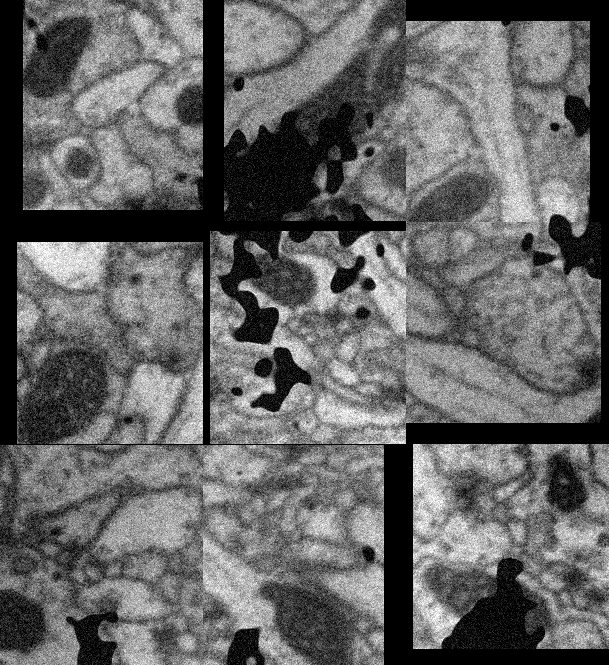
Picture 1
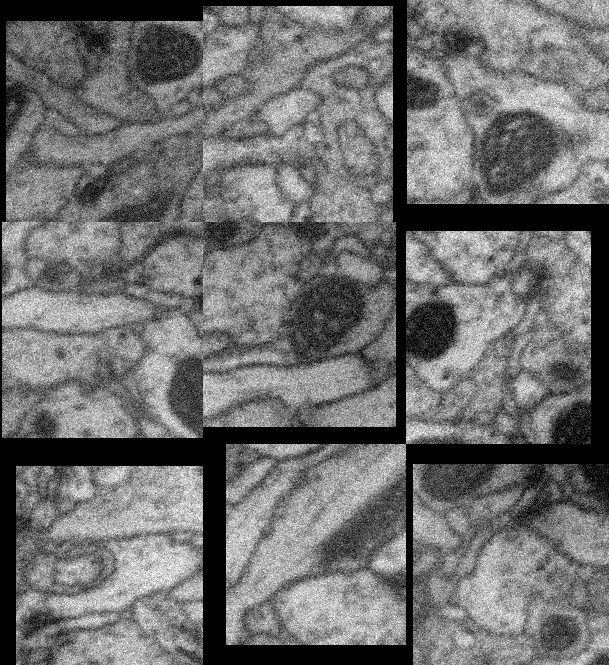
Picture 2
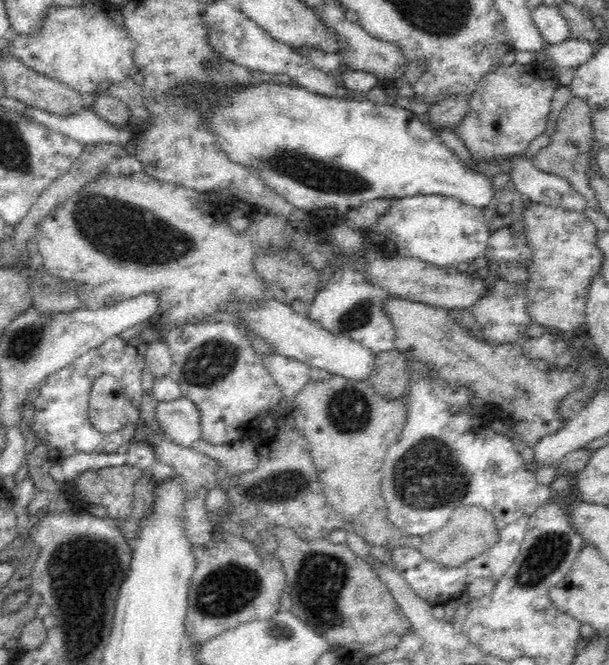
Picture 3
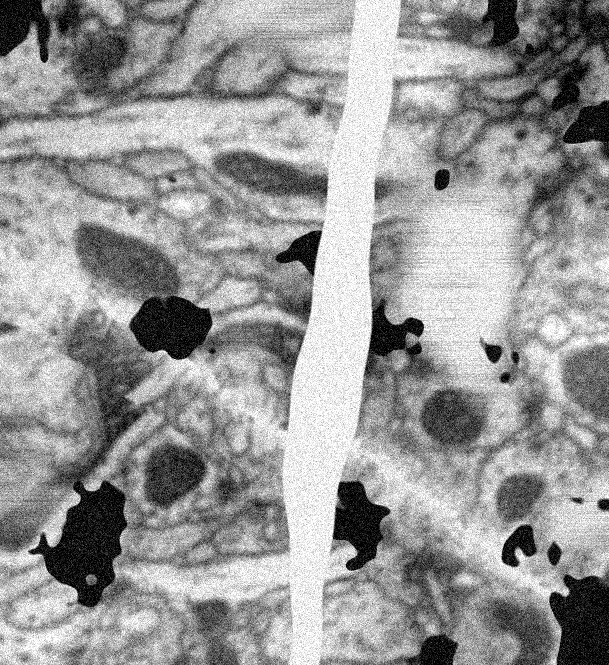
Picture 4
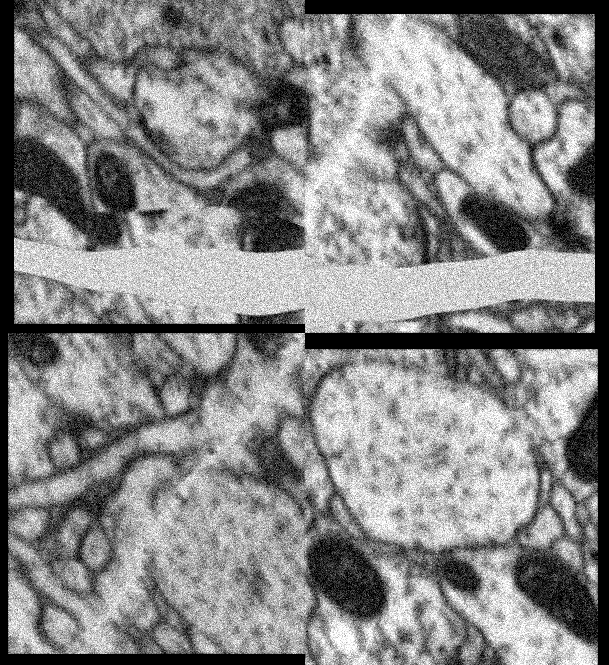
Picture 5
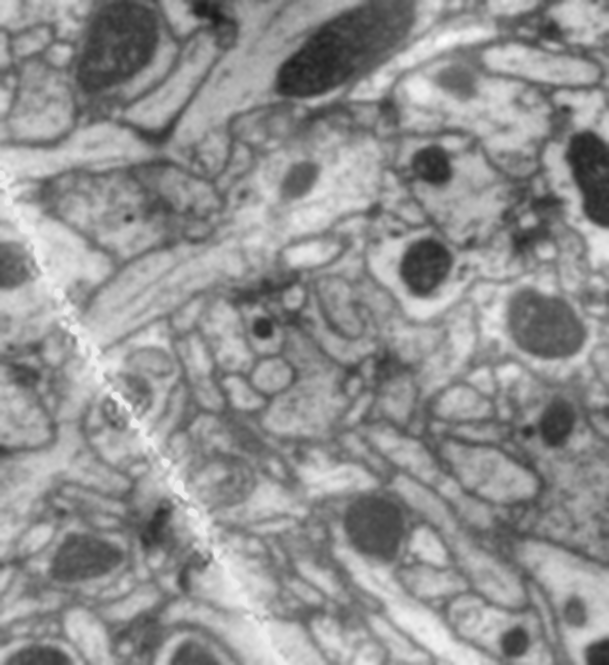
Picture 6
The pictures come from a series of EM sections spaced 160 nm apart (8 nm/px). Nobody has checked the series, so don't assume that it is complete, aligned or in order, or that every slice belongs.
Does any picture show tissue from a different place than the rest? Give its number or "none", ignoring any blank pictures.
5

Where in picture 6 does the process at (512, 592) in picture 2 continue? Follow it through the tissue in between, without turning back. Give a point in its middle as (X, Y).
(426, 545)

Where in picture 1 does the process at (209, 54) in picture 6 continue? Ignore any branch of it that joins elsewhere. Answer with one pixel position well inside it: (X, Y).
(309, 636)

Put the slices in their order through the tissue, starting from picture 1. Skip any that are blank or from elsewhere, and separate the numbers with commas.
1, 6, 2, 4, 3

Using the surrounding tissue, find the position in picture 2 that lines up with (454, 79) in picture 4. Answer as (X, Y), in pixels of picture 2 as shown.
(35, 335)

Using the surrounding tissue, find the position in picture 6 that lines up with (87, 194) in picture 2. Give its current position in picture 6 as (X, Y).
(28, 549)

